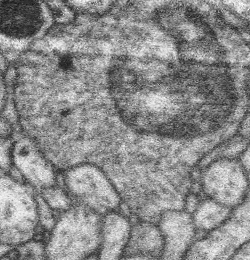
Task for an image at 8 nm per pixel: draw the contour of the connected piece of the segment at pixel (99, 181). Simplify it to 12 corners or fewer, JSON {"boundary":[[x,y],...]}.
{"boundary":[[95,165],[62,172],[65,191],[103,217],[120,197]]}

